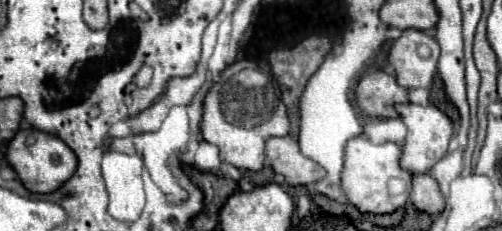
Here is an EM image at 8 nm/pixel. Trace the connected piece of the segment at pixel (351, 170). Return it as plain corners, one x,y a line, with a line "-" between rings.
364,136
348,140
342,168
342,190
346,192
348,202
366,214
392,214
400,210
410,196
412,174
408,180
408,172
400,168
398,158
400,146
394,142
372,144

